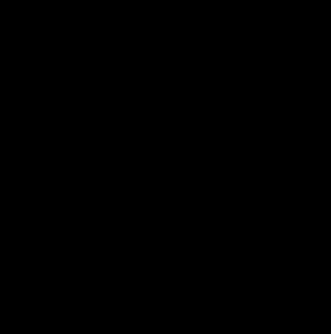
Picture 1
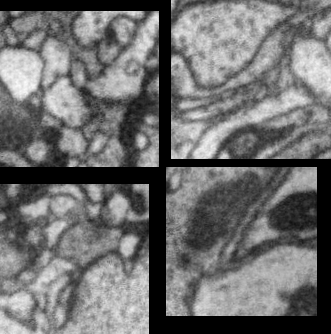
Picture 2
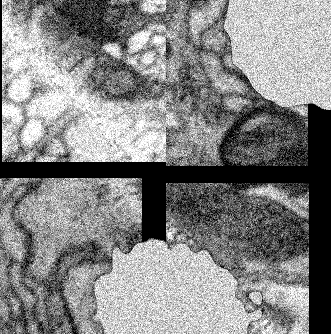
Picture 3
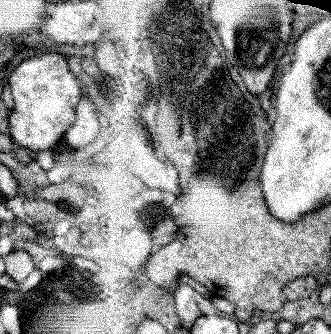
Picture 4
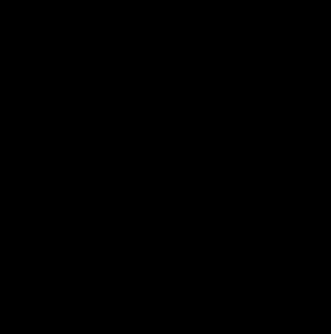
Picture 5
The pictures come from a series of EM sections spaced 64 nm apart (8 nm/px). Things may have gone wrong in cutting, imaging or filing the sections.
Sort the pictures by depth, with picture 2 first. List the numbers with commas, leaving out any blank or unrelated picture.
2, 4, 3

